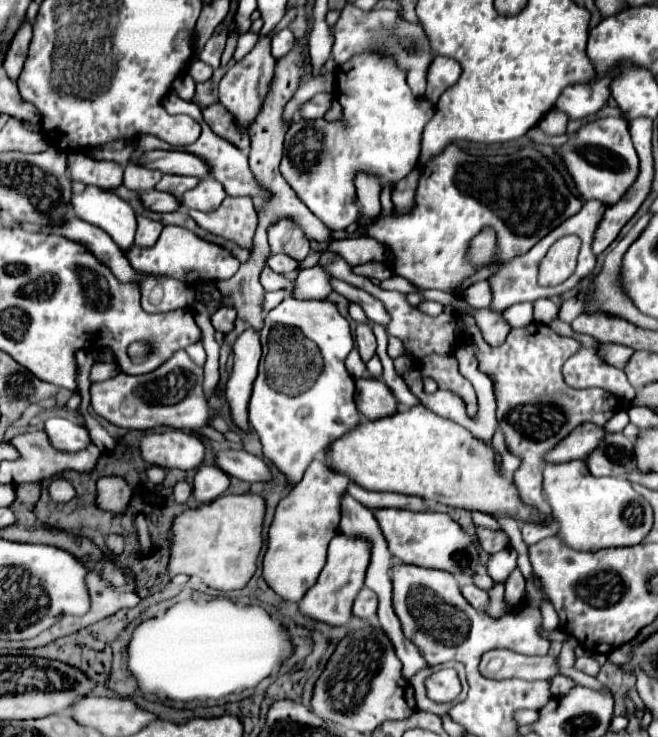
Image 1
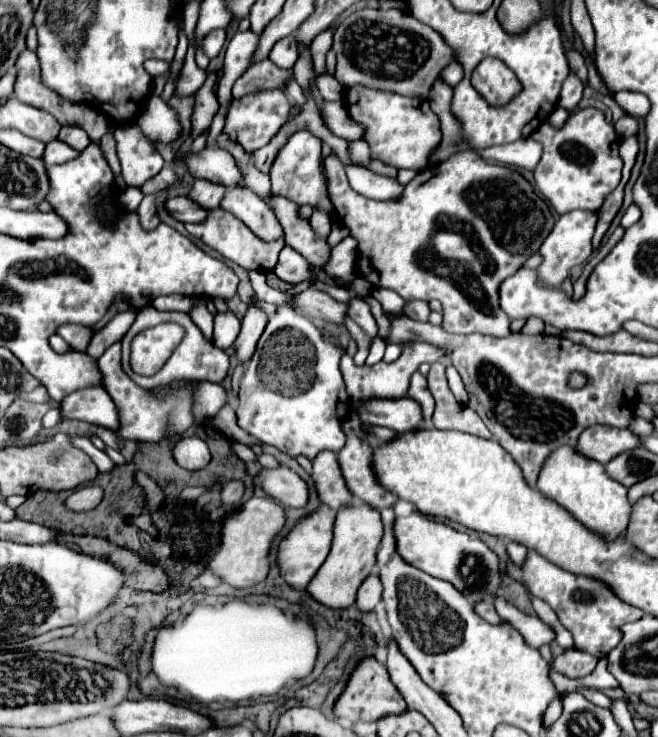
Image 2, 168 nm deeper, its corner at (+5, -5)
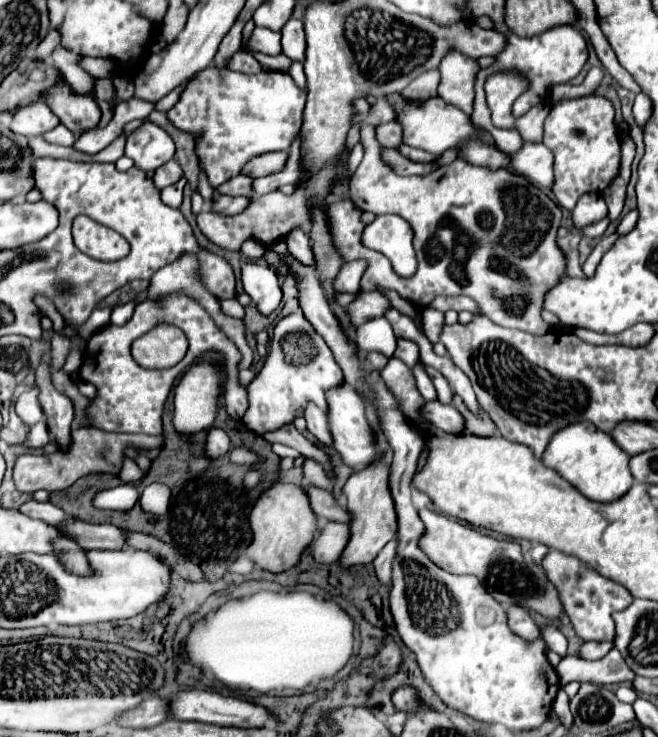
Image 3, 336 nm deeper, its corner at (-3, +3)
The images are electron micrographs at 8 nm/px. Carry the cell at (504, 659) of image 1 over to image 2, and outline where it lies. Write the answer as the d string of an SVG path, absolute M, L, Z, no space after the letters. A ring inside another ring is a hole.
M567 649L559 657L553 659L551 669L569 677L569 679L581 679L589 675L597 665L597 659L593 655L587 655L585 651L579 649Z

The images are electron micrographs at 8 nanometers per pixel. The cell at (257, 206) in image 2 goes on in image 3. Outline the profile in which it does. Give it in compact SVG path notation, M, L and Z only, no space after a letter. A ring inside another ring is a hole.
M237 175L233 179L229 179L227 183L223 183L221 187L215 189L217 195L245 195L245 197L253 197L251 191L251 177L247 175Z

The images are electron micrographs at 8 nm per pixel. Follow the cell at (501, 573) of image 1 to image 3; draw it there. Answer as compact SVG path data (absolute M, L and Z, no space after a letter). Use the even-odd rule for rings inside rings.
M551 549L547 553L547 557L543 559L543 569L547 571L549 581L557 587L561 601L565 605L565 613L569 615L577 635L583 641L613 641L615 623L613 623L611 615L615 611L625 609L627 603L633 601L631 593L623 585L595 573L587 563L583 563L575 555L567 555L557 549Z

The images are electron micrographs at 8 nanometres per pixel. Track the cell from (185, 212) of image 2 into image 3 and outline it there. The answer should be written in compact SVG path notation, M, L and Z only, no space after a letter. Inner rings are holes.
M221 195L213 203L213 211L223 213L223 215L237 215L239 211L245 211L249 207L249 203L251 203L251 199L247 199L247 197L227 197L227 195Z

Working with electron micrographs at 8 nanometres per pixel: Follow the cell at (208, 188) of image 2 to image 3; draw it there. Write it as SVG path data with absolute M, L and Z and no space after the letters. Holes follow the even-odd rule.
M207 67L191 79L181 91L179 101L167 111L167 119L183 133L191 133L195 139L195 155L199 159L199 167L205 171L211 187L219 187L227 179L239 175L247 161L257 155L285 151L297 139L301 123L303 123L303 103L307 101L307 91L297 87L289 73L269 71L243 75L229 69Z

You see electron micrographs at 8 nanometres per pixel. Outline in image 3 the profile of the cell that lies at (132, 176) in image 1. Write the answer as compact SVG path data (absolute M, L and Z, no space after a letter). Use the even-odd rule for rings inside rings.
M145 121L139 129L135 129L127 137L125 155L135 161L135 165L143 171L155 171L163 163L167 163L175 153L173 139L157 125Z

